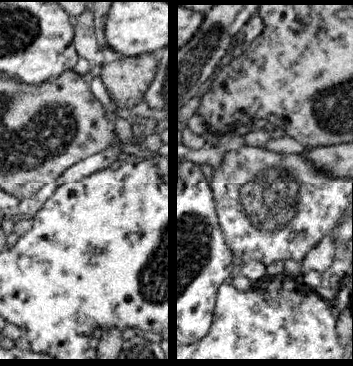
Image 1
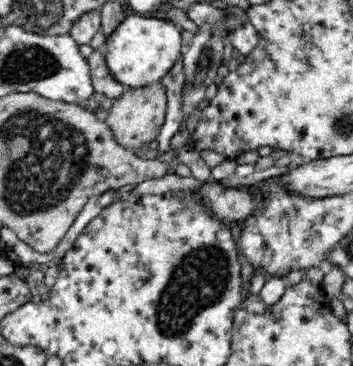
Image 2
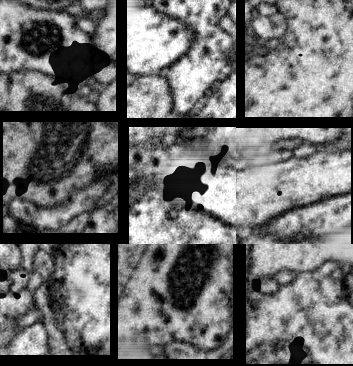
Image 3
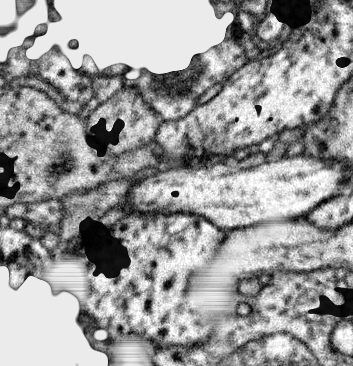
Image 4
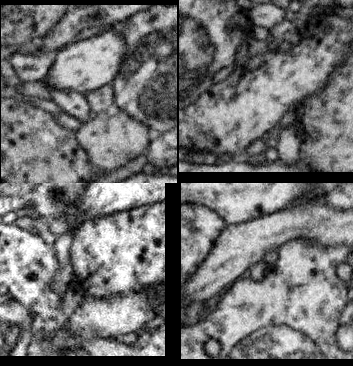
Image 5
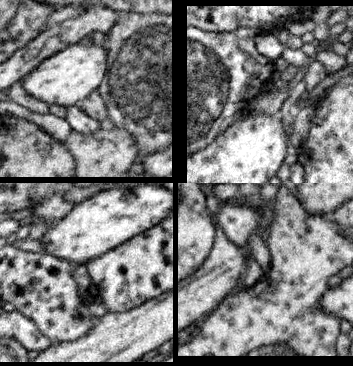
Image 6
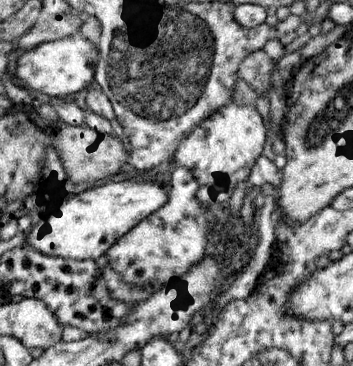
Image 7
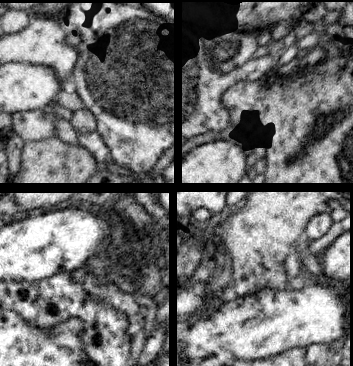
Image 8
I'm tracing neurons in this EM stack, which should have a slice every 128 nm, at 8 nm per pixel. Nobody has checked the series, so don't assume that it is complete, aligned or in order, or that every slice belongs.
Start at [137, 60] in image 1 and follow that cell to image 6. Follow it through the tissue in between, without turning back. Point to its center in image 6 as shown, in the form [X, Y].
[106, 157]

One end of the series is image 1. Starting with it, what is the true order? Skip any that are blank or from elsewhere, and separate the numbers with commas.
1, 2, 3, 4, 5, 6, 7, 8

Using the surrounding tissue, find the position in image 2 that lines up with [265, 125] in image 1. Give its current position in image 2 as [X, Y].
[274, 147]

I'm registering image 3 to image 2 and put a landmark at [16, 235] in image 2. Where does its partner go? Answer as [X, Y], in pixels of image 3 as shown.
[26, 204]

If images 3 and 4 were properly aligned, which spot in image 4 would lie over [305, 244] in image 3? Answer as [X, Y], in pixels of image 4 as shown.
[292, 252]

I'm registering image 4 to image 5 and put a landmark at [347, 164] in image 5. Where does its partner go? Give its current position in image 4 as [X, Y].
[343, 181]

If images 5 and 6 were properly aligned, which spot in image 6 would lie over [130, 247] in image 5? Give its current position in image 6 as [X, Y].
[137, 270]

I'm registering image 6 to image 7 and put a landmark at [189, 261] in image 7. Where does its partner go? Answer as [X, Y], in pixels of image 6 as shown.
[185, 266]

